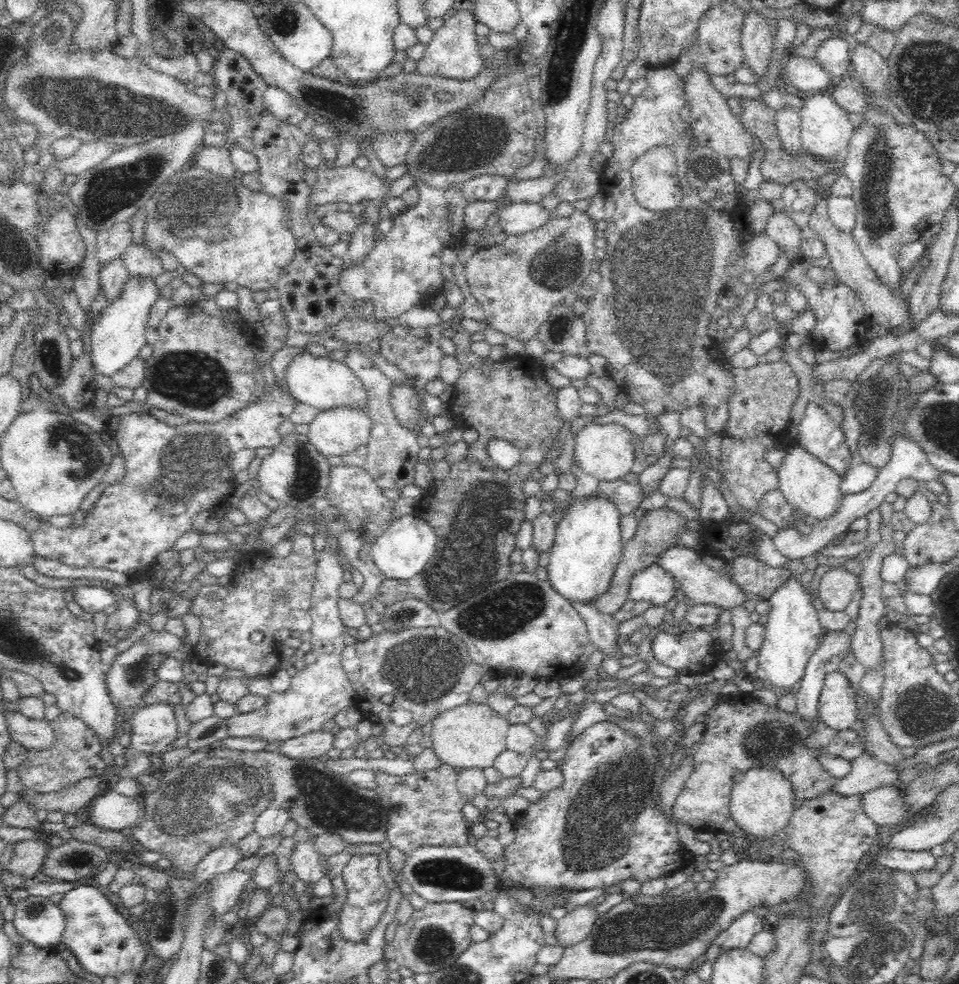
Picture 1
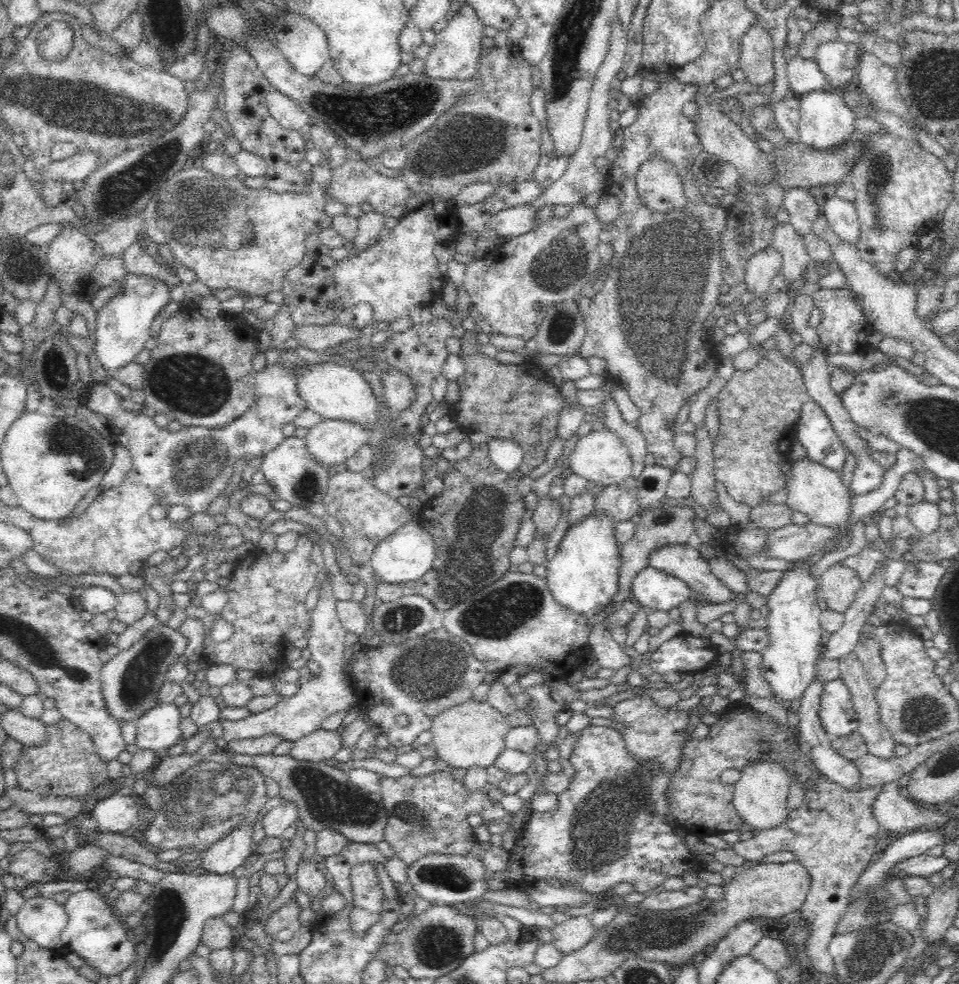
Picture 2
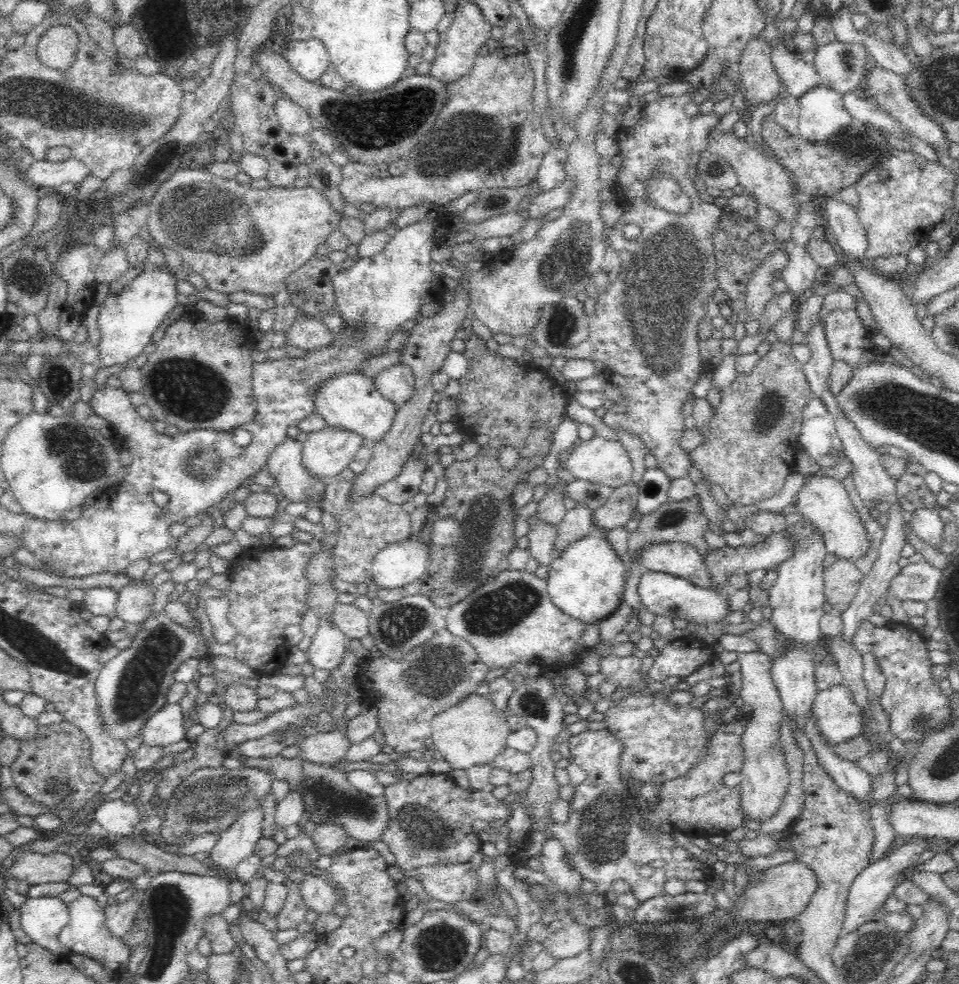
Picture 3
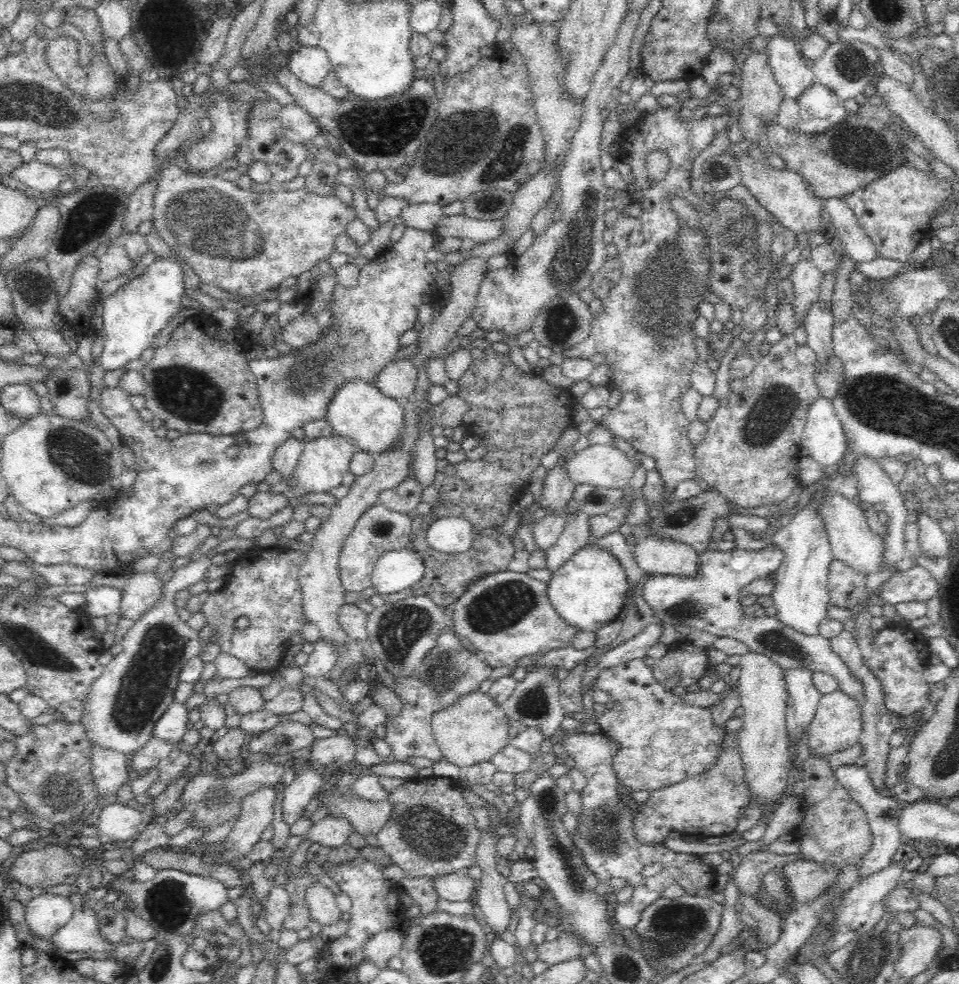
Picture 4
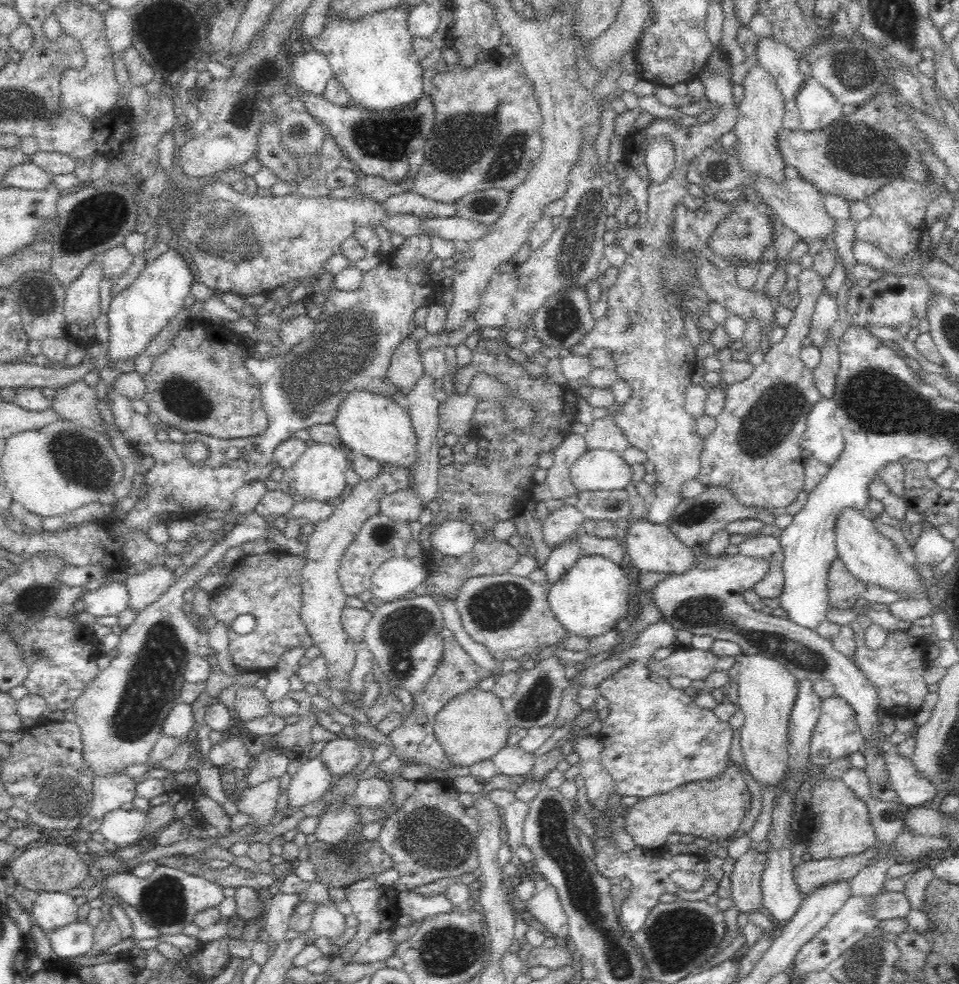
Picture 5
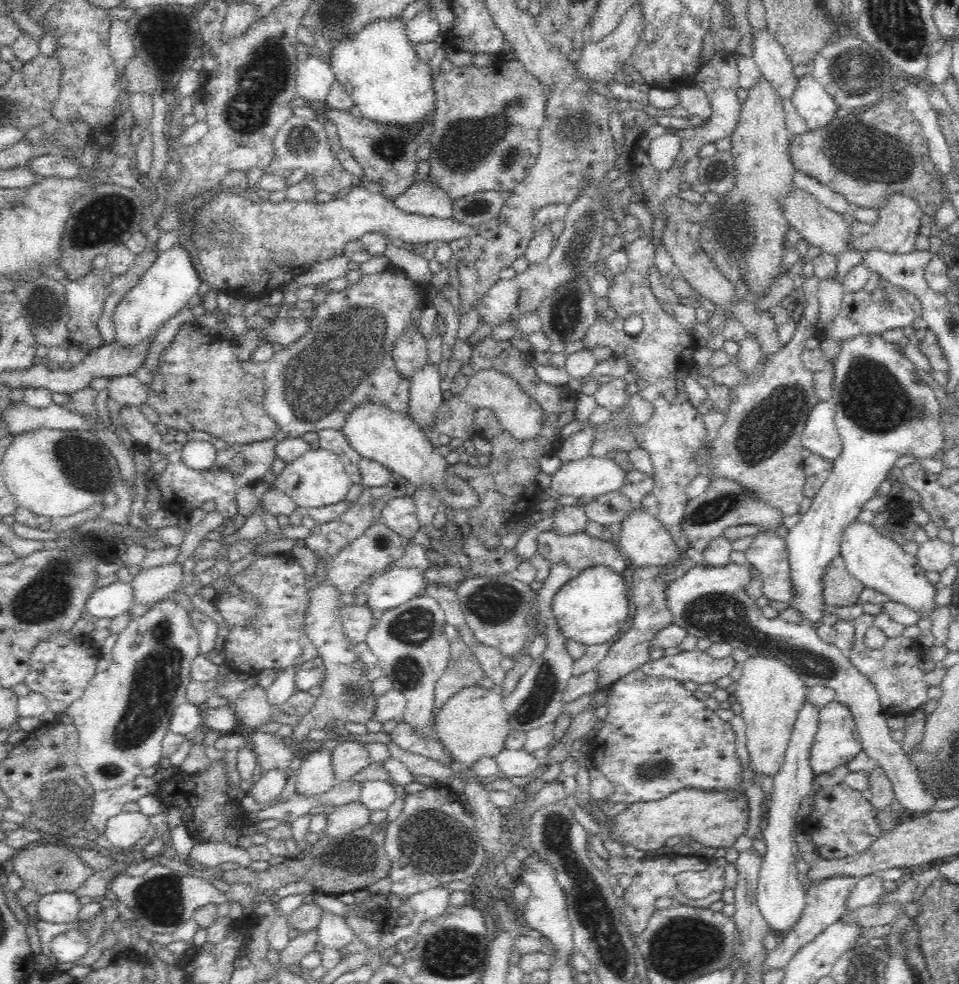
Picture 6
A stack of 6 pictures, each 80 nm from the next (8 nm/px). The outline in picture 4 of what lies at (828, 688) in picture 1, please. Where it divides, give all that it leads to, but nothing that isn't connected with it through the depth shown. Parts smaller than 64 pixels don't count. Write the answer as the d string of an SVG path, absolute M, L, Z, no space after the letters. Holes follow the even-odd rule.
M840 691L821 696L814 720L809 726L808 749L811 756L828 760L833 754L852 748L859 743L862 729L861 710L854 699Z

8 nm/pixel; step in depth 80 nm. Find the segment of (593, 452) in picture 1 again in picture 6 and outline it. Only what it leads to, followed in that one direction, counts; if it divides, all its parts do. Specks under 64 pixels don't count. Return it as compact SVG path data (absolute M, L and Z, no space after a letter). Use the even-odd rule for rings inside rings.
M592 455L562 463L550 474L550 487L556 496L573 496L580 502L614 492L624 486L625 471L609 457Z

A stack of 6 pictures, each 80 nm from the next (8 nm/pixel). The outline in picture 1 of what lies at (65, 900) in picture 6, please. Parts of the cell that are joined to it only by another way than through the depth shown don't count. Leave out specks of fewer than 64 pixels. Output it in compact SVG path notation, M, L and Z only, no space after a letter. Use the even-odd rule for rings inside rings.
M29 895L17 901L13 923L27 941L51 949L61 942L66 919L59 905L50 899Z

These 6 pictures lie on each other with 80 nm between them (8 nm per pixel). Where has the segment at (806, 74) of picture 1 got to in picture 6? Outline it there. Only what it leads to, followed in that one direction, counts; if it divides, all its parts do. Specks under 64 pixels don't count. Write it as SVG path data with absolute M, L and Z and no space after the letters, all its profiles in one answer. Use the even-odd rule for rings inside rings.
M752 28L752 59L758 67L762 78L781 97L783 101L791 99L797 88L798 80L794 78L794 67L783 47L767 28Z

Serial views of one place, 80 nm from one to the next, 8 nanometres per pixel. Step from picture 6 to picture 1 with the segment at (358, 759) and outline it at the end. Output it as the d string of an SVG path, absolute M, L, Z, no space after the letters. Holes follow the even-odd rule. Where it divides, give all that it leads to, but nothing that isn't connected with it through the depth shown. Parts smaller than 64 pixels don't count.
M317 730L284 741L280 752L293 759L318 759L335 748L335 731Z

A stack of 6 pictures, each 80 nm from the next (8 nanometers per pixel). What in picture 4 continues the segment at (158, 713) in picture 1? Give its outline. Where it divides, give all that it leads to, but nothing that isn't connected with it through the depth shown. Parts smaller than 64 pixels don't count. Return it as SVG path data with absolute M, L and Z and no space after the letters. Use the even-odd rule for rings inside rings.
M174 702L161 716L153 730L153 738L179 743L190 728L188 716L192 716L185 704Z

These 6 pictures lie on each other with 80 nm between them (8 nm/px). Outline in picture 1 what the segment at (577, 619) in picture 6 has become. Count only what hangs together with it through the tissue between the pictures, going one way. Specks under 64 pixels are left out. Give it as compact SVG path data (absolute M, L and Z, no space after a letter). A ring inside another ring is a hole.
M595 497L587 501L568 502L568 508L560 520L554 538L547 582L552 589L569 604L596 604L602 596L610 592L616 568L622 557L622 538L620 535L620 515L608 499Z

